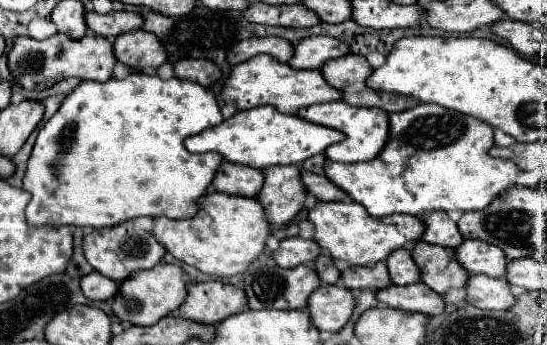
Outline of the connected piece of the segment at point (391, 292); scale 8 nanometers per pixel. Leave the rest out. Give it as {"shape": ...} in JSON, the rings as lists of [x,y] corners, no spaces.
{"shape":[[[417,282],[409,286],[389,286],[377,292],[377,300],[389,308],[399,308],[407,312],[441,314],[445,310],[445,298],[433,292],[427,284]]]}

